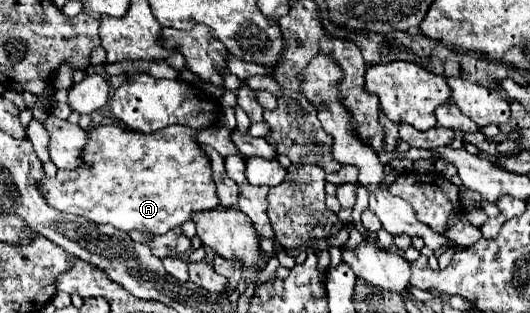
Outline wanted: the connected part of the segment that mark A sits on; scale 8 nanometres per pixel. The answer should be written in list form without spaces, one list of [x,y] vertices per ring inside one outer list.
[[[99,125],[87,133],[87,143],[81,151],[81,165],[73,171],[57,171],[55,177],[43,177],[39,181],[39,191],[45,201],[63,213],[73,213],[95,221],[99,225],[107,223],[119,231],[143,231],[151,235],[163,235],[183,221],[191,219],[191,213],[213,209],[219,205],[217,189],[211,179],[209,159],[195,141],[197,129],[183,129],[181,125],[171,125],[159,133],[133,133],[123,131],[119,125]]]

